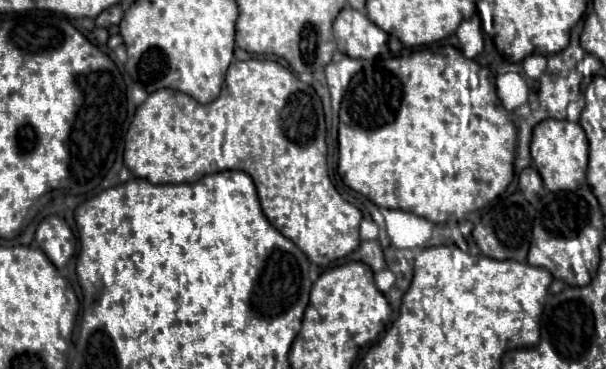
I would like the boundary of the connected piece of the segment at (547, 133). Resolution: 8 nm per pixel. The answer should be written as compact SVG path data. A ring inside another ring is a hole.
M546 119L534 127L532 135L532 159L536 171L542 175L544 185L550 191L574 191L586 181L588 169L588 139L578 123Z

